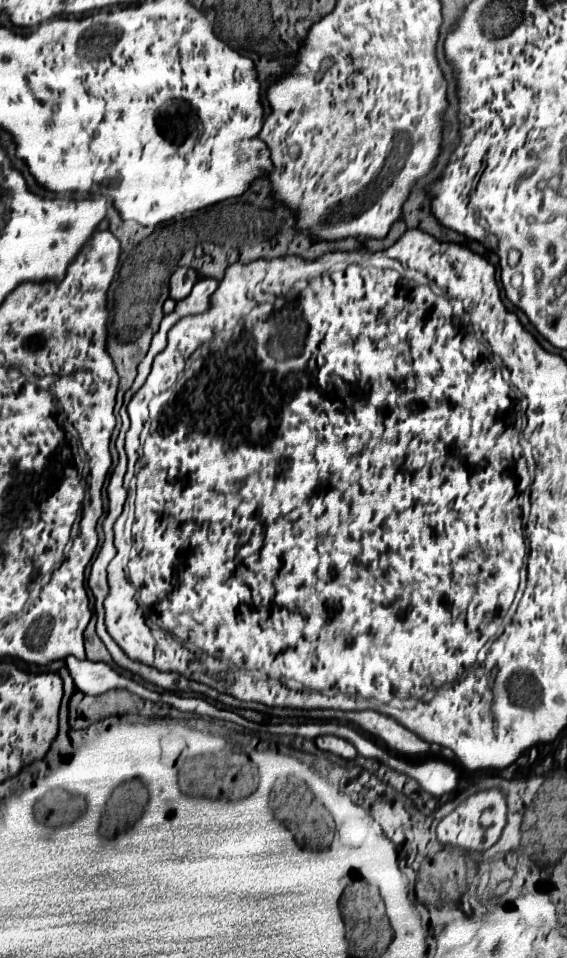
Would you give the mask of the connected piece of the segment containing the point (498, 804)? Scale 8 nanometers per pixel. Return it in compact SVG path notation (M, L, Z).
M500 790L478 792L478 794L470 796L468 800L464 800L454 812L450 812L438 824L438 840L442 844L452 844L452 846L460 846L466 850L474 850L474 852L484 852L498 842L498 838L506 826L506 812L508 812L506 800Z

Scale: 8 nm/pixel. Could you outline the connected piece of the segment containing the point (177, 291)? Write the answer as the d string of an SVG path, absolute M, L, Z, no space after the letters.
M178 268L170 280L170 298L182 300L190 294L192 286L198 282L198 274L192 268Z

